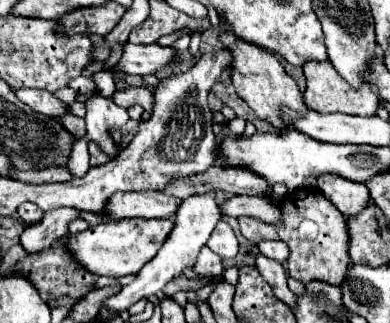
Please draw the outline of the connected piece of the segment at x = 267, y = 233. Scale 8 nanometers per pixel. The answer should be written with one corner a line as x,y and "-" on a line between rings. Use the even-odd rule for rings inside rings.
302,188
286,194
282,200
276,202
276,206
282,212
280,224
266,224
258,218
238,218
240,232
244,238
248,238
252,244
260,244
264,240
282,240
290,248
288,258
288,274
302,284
308,284
312,280
336,284
344,282
344,270
350,264
348,258
348,234
346,234
346,222
344,216
320,194
316,188

